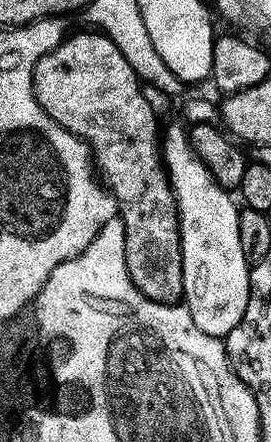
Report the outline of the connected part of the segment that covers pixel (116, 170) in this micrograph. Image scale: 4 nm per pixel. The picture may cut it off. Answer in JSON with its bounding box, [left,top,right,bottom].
[33,30,184,305]

